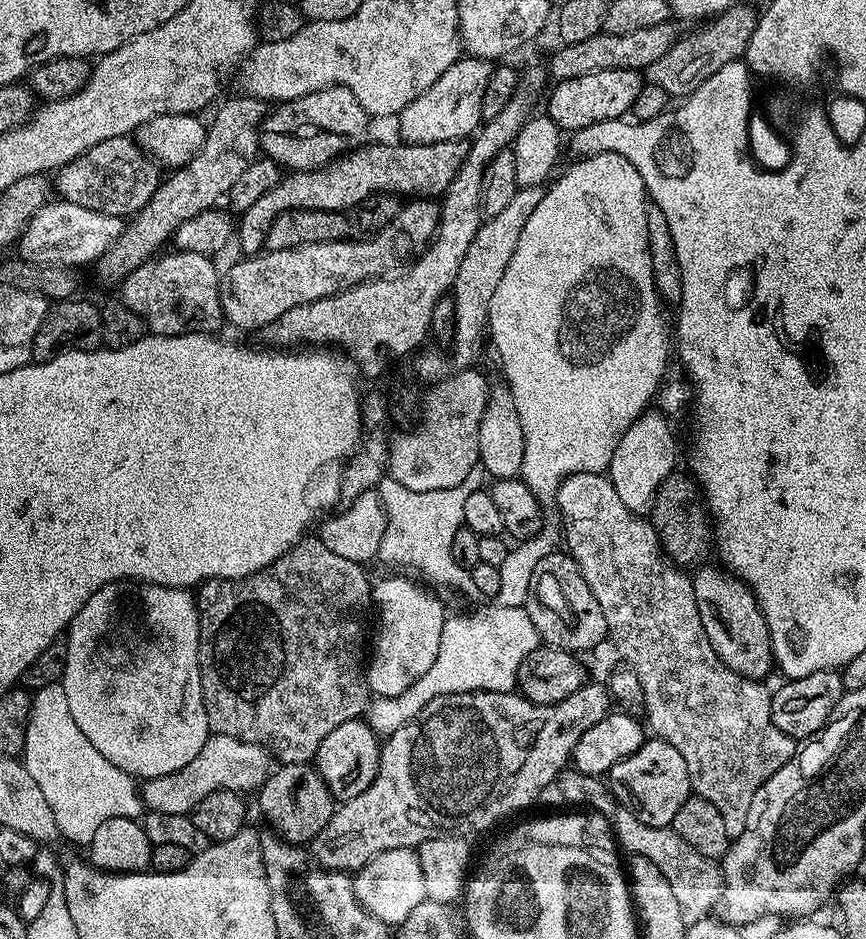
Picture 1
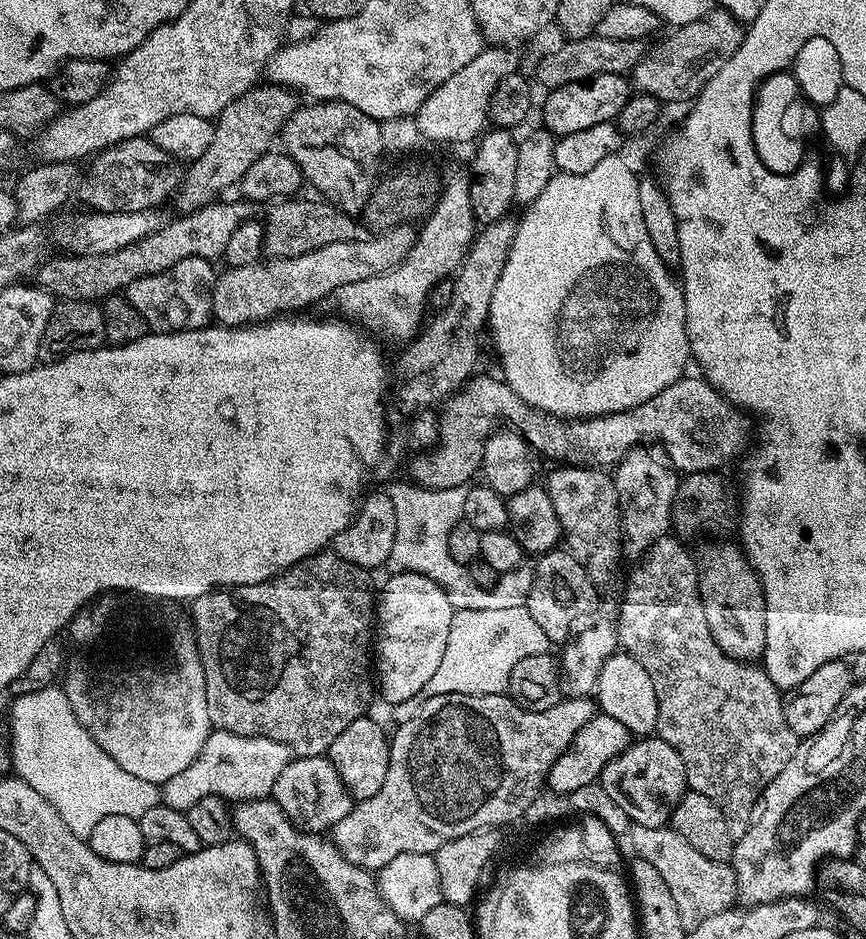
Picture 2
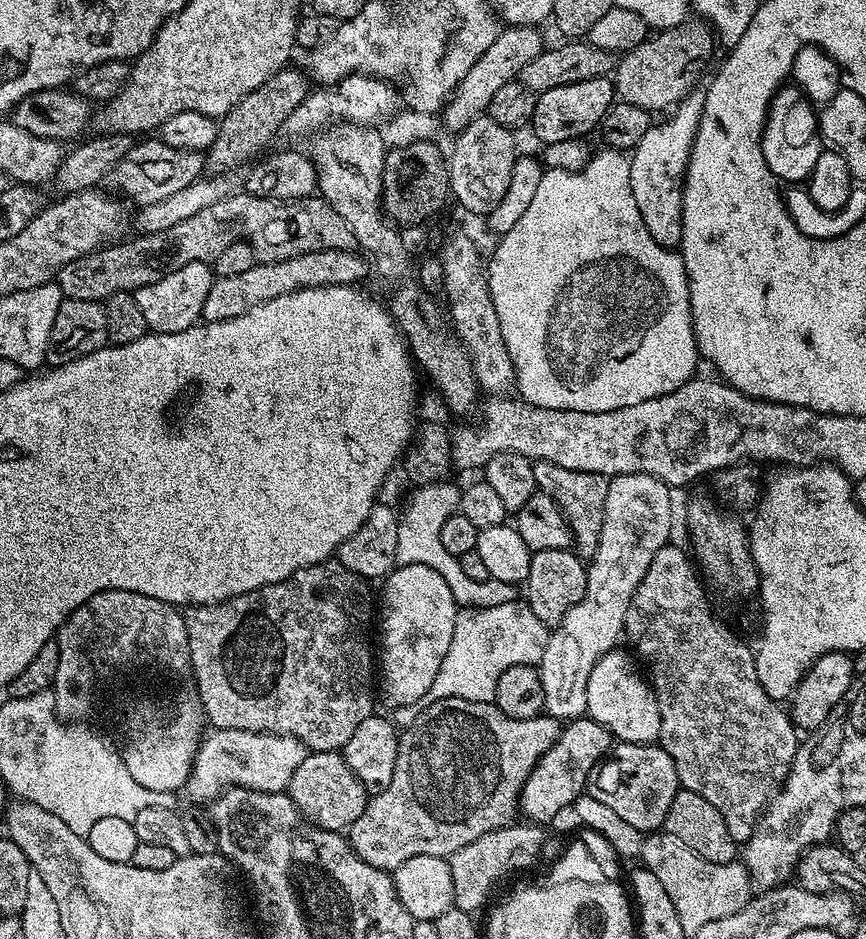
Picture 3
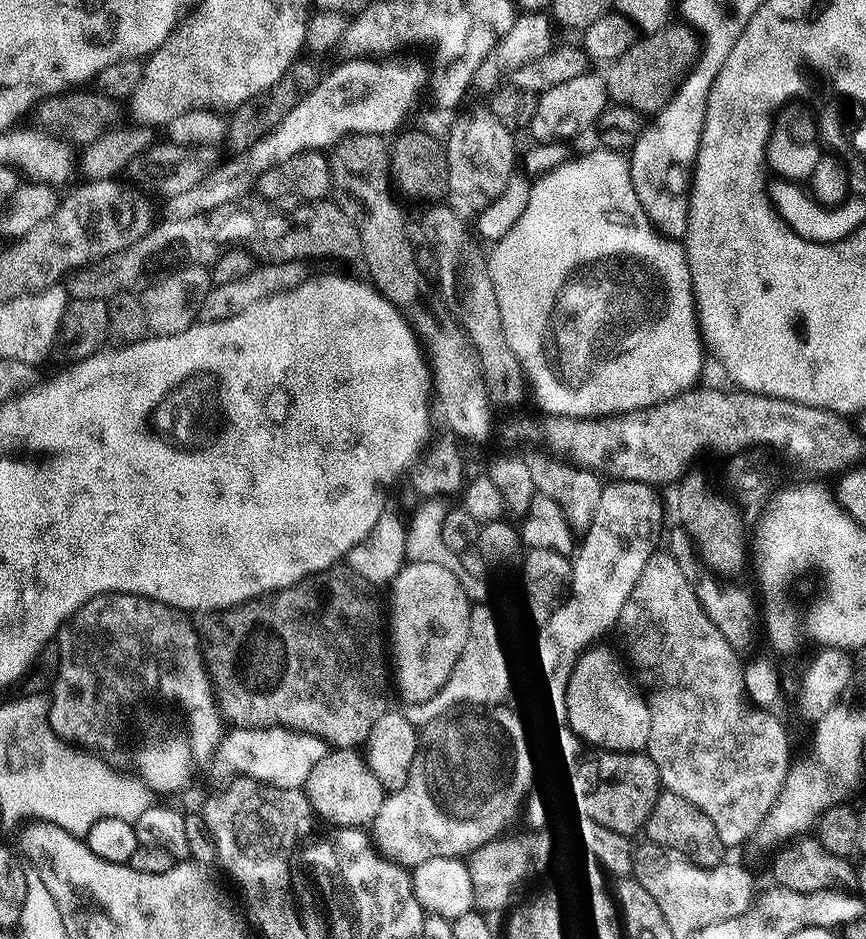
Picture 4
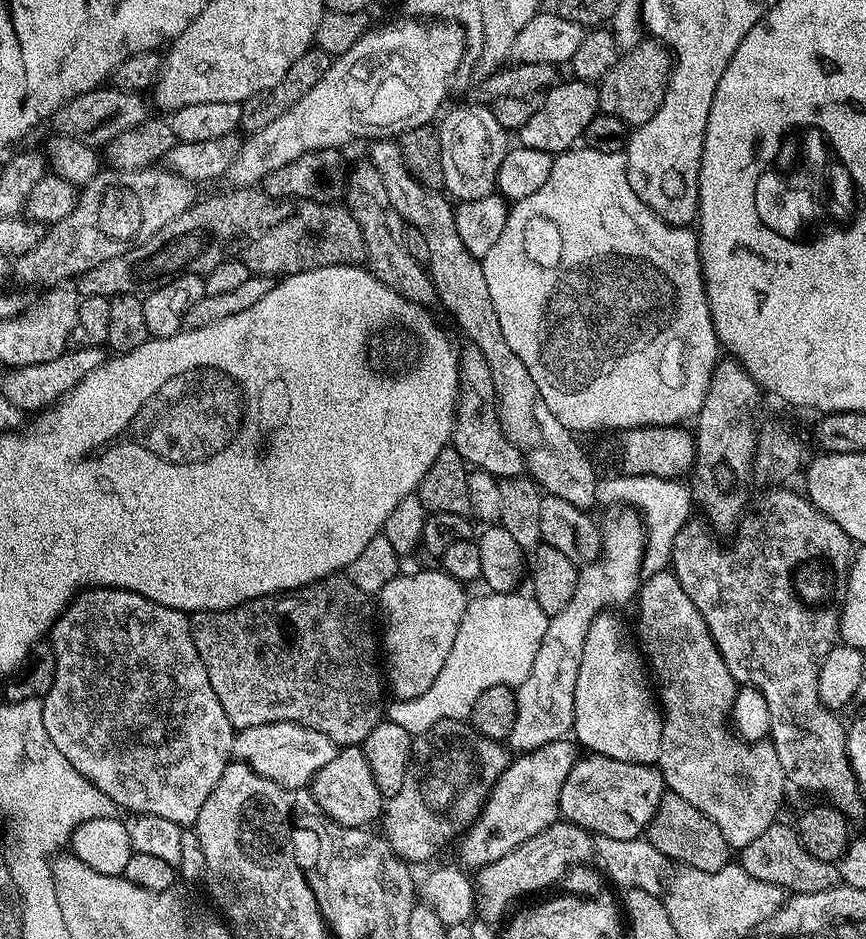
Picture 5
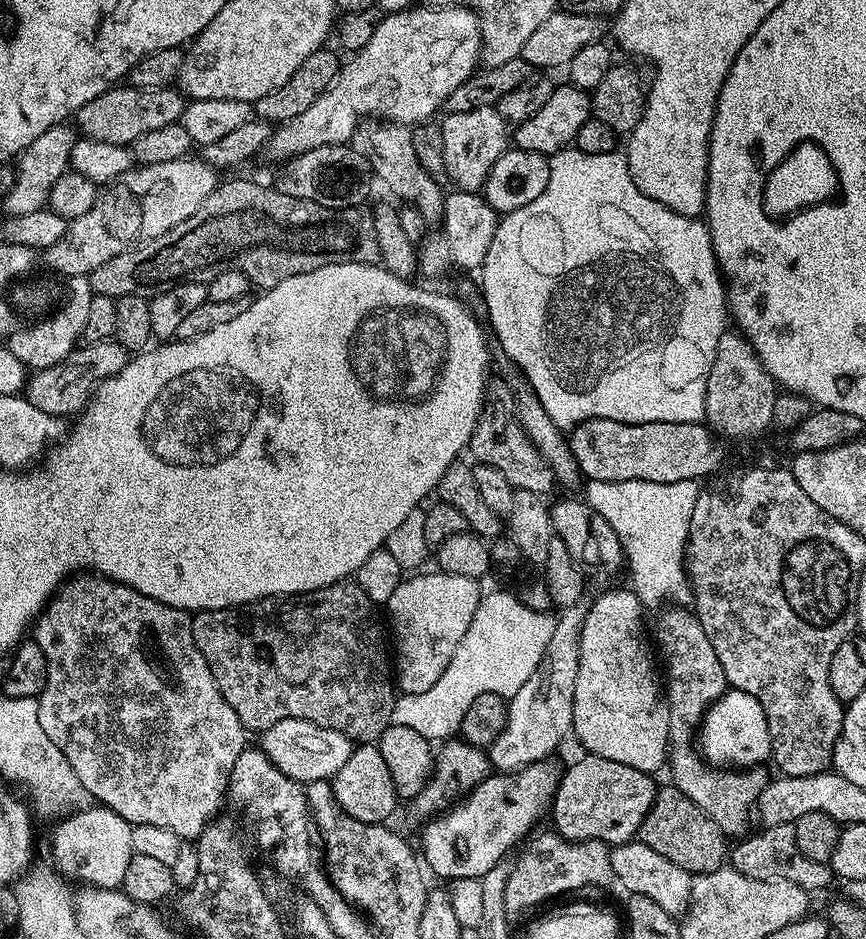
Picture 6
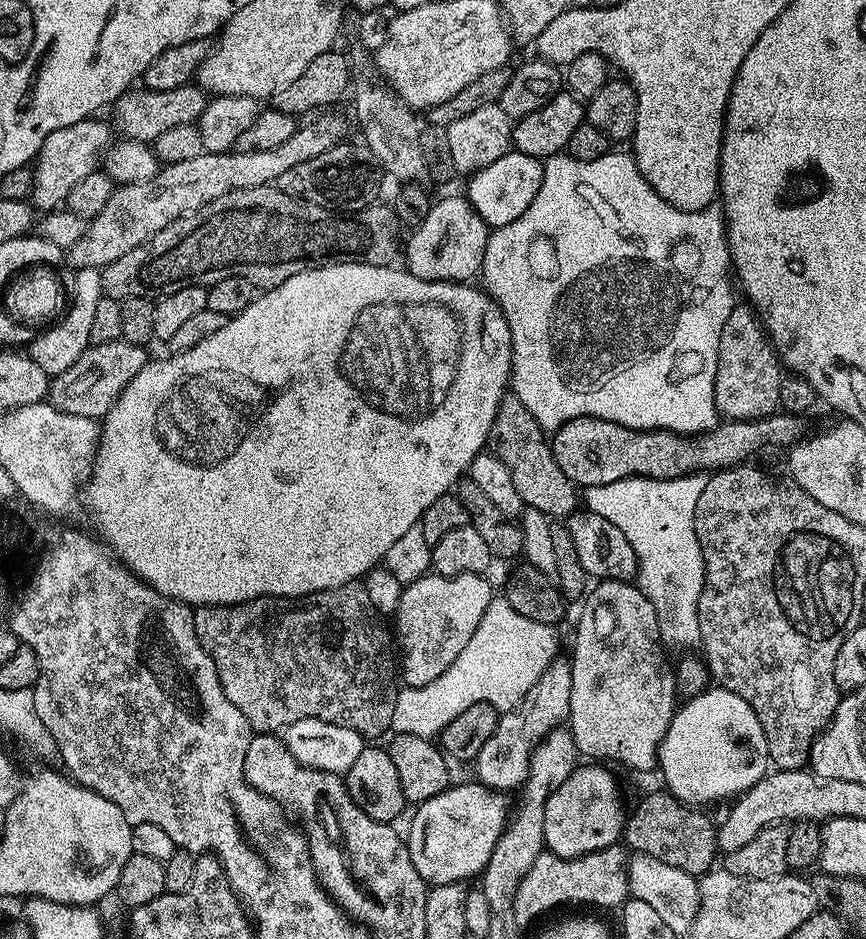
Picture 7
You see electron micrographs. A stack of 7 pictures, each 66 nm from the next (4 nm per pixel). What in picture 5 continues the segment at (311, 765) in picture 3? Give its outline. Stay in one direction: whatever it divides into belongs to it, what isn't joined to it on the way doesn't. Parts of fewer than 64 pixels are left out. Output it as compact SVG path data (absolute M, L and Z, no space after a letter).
M344 746L337 751L336 756L318 770L318 774L310 785L312 797L318 802L318 806L323 810L324 815L330 817L334 822L338 822L344 828L368 828L376 819L382 816L382 809L385 807L385 797L381 796L378 786L374 780L374 774L368 760L364 756L364 749L360 746Z

